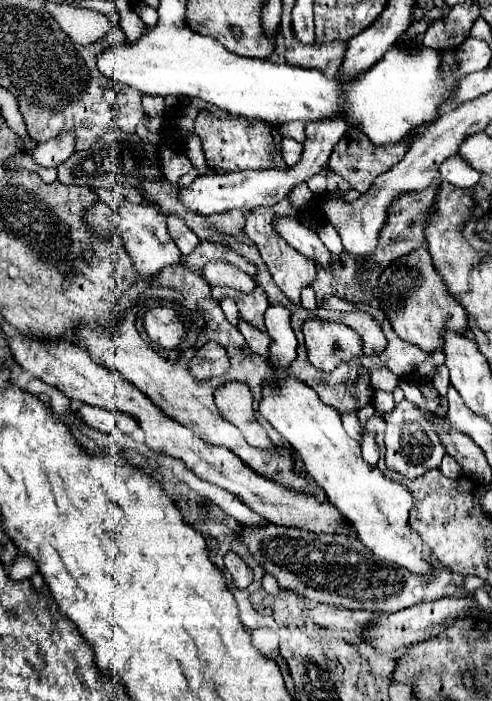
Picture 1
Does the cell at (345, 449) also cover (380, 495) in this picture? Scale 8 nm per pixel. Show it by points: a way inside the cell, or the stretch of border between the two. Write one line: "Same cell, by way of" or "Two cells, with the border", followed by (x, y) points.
Same cell, by way of (359, 472)

